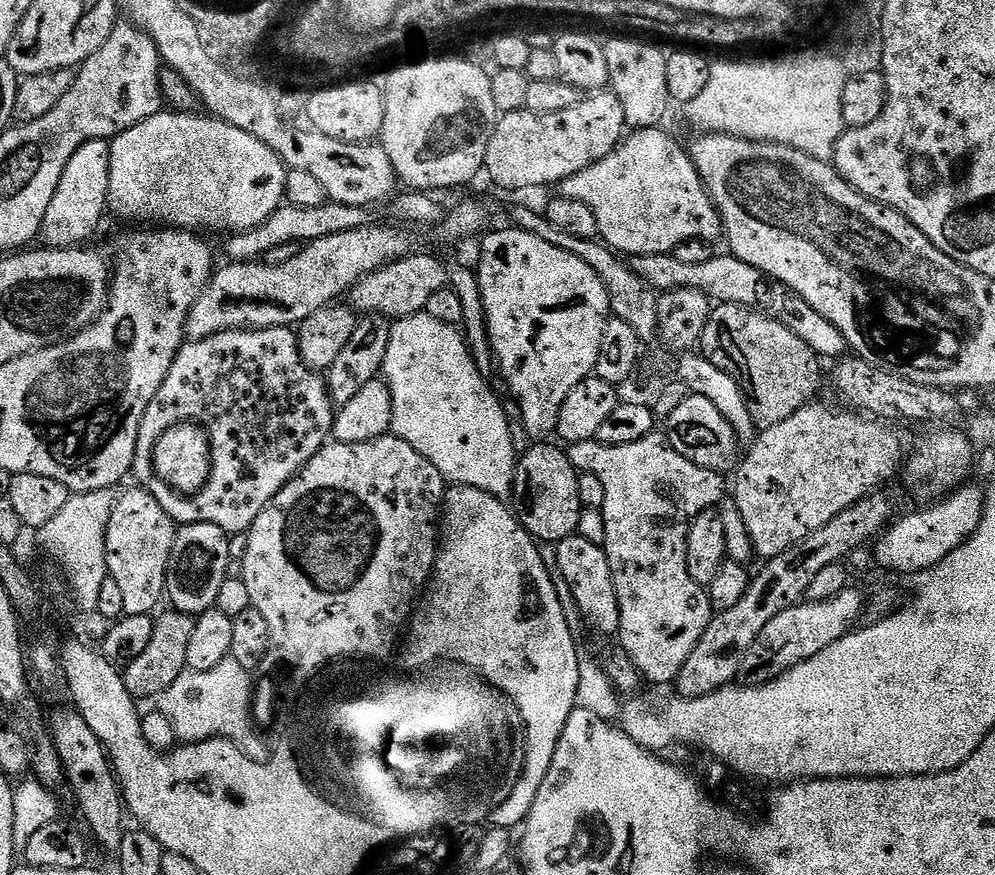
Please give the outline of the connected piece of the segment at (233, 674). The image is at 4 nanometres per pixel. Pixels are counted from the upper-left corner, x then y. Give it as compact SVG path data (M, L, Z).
M225 658L205 672L185 670L173 684L159 693L158 711L172 724L176 740L197 744L203 740L231 740L237 746L249 746L256 740L252 733L252 679L238 662Z

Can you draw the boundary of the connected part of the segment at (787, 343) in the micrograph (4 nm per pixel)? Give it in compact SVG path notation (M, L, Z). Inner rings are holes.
M720 304L712 313L711 323L720 327L720 352L727 371L736 377L741 389L752 395L752 416L764 428L772 428L778 422L790 418L799 408L805 407L820 388L821 357L816 355L798 334L794 334L782 322L740 304Z

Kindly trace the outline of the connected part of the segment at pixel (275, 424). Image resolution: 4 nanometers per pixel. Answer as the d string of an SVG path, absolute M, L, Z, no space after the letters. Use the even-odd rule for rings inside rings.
M291 327L286 328L254 328L251 330L233 330L231 332L219 332L213 336L207 336L205 340L197 340L188 342L181 347L176 360L170 366L170 374L166 378L166 382L162 382L162 390L158 390L158 394L154 395L154 402L150 402L149 408L146 410L145 418L141 423L141 436L137 442L137 452L134 454L134 462L132 472L137 476L139 487L150 493L156 501L162 506L162 510L166 510L166 514L170 514L170 518L175 520L177 525L182 524L213 524L224 529L229 534L235 532L243 533L252 527L254 521L264 513L264 509L273 503L272 500L288 483L292 480L292 475L299 468L308 468L312 459L320 453L320 449L329 443L332 425L334 423L334 404L328 395L328 385L323 379L320 380L315 371L305 364L304 359L300 356L300 346L298 336ZM189 424L190 426L200 427L204 431L204 442L207 445L207 471L204 475L204 481L198 487L198 490L190 493L185 488L170 486L162 475L158 474L158 466L156 464L156 452L159 451L160 442L164 440L165 434L172 427Z

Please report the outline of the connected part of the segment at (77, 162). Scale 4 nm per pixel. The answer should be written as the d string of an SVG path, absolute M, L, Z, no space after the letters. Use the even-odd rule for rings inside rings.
M91 140L83 144L70 158L66 170L62 174L62 182L58 182L58 190L54 190L54 199L50 201L50 210L46 210L46 218L40 227L41 241L50 248L79 247L96 232L104 212L109 211L108 187L110 186L110 144L107 140Z

